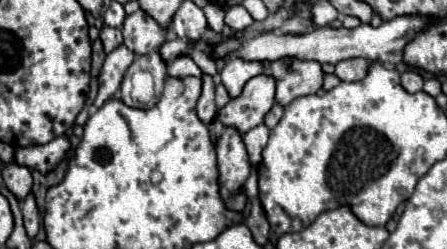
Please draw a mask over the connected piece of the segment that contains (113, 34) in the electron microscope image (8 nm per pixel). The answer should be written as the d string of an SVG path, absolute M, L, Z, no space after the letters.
M102 27L100 29L100 41L104 45L104 51L106 53L112 53L120 43L122 43L122 33L120 29L114 29L114 27Z

